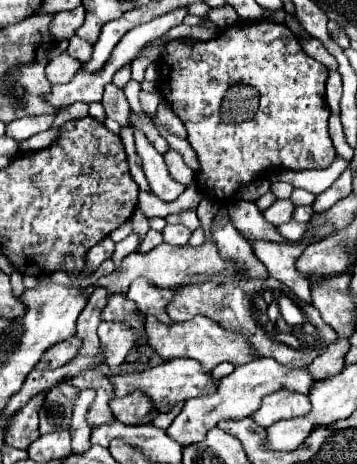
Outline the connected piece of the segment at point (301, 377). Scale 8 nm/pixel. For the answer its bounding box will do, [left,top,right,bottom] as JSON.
[166,358,314,446]

